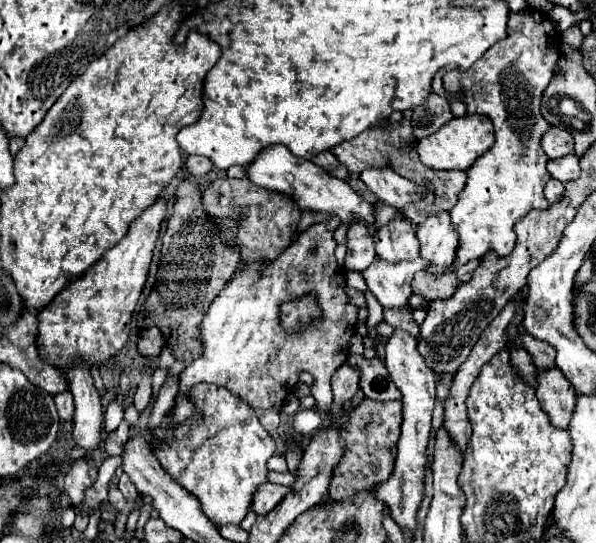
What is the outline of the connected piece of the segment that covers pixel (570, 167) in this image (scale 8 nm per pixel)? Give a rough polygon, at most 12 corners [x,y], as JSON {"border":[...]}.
{"border":[[569,154],[549,160],[551,178],[569,182],[579,176],[579,158]]}

